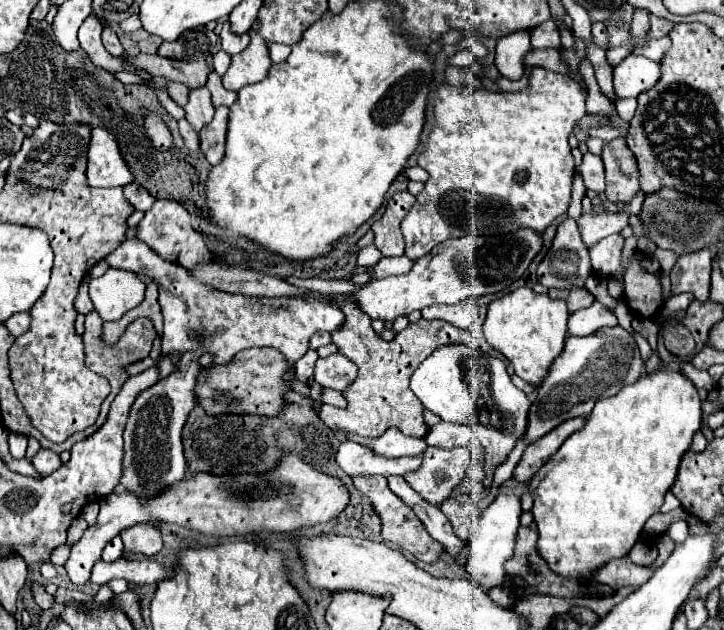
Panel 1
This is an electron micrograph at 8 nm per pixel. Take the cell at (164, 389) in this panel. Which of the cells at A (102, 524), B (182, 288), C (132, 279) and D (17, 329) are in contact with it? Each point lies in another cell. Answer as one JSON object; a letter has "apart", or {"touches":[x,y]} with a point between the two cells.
{"A":{"touches":[158,494]},"B":{"touches":[194,350]},"C":"apart","D":"apart"}

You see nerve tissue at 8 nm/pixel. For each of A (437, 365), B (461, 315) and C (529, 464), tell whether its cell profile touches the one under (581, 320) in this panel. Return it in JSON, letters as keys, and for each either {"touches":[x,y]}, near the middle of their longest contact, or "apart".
{"A":"apart","B":"apart","C":"apart"}

